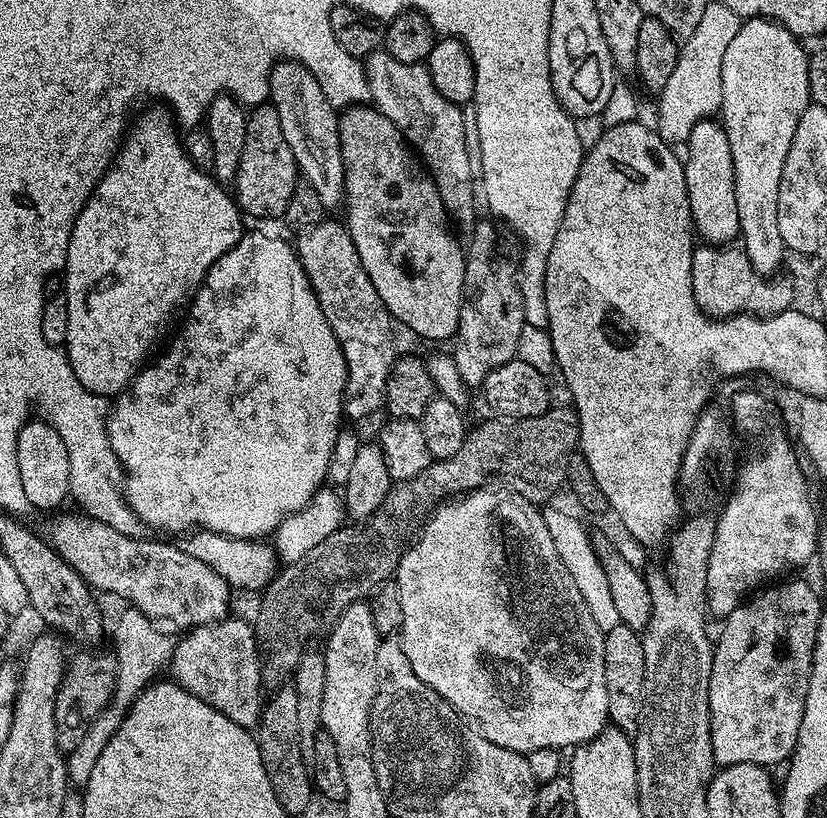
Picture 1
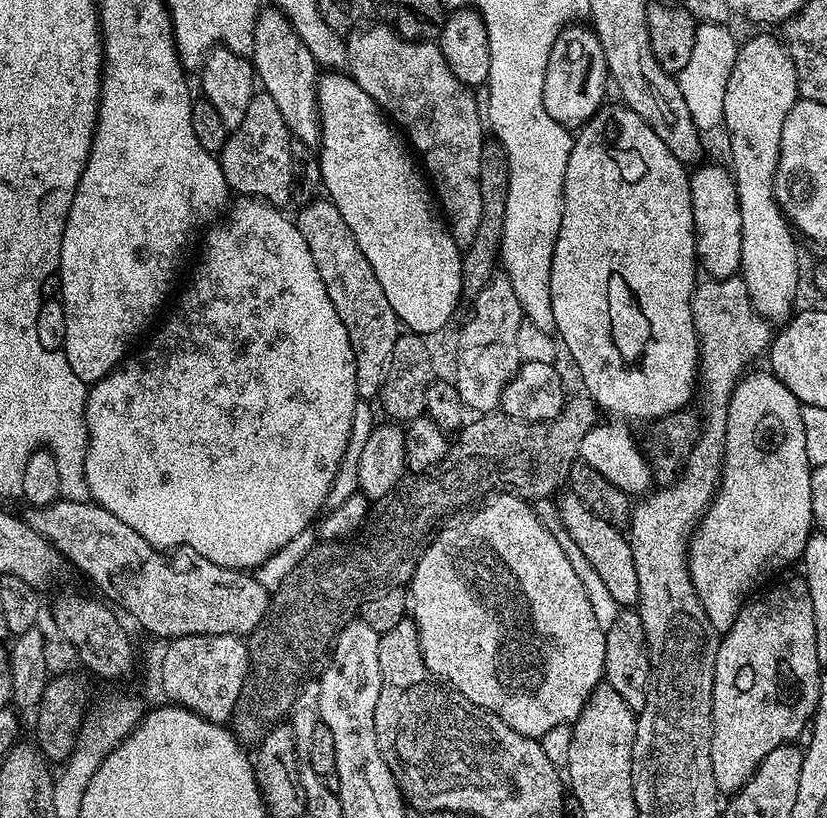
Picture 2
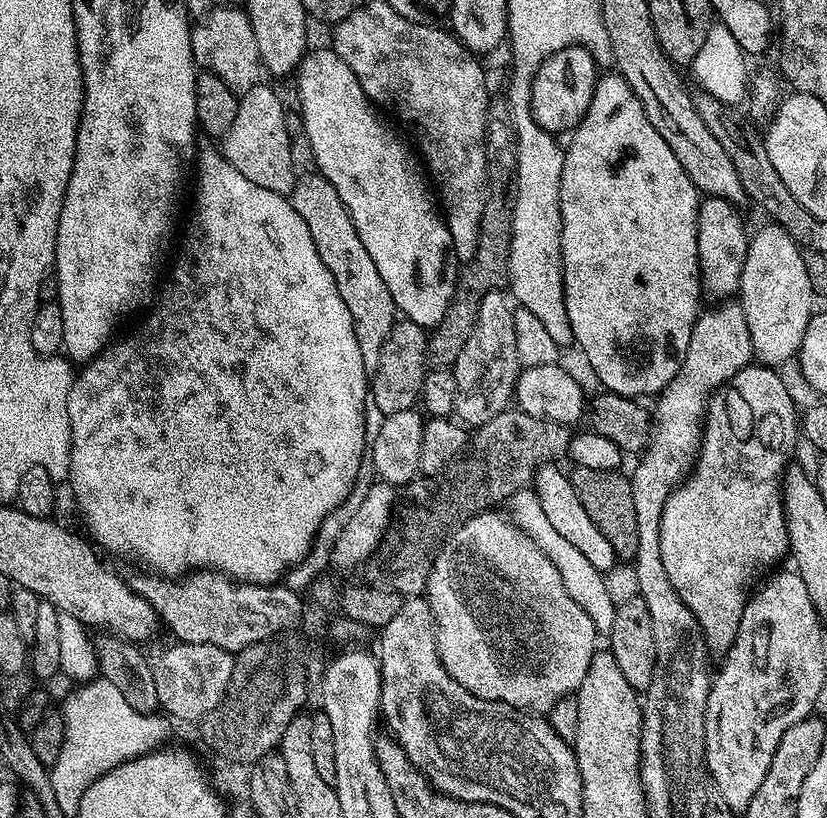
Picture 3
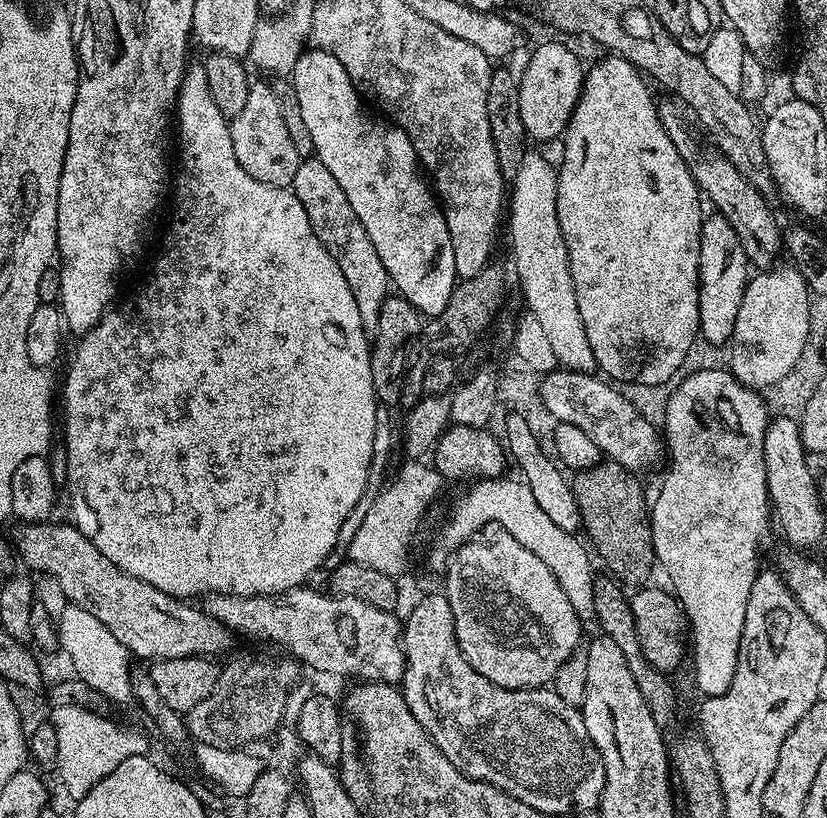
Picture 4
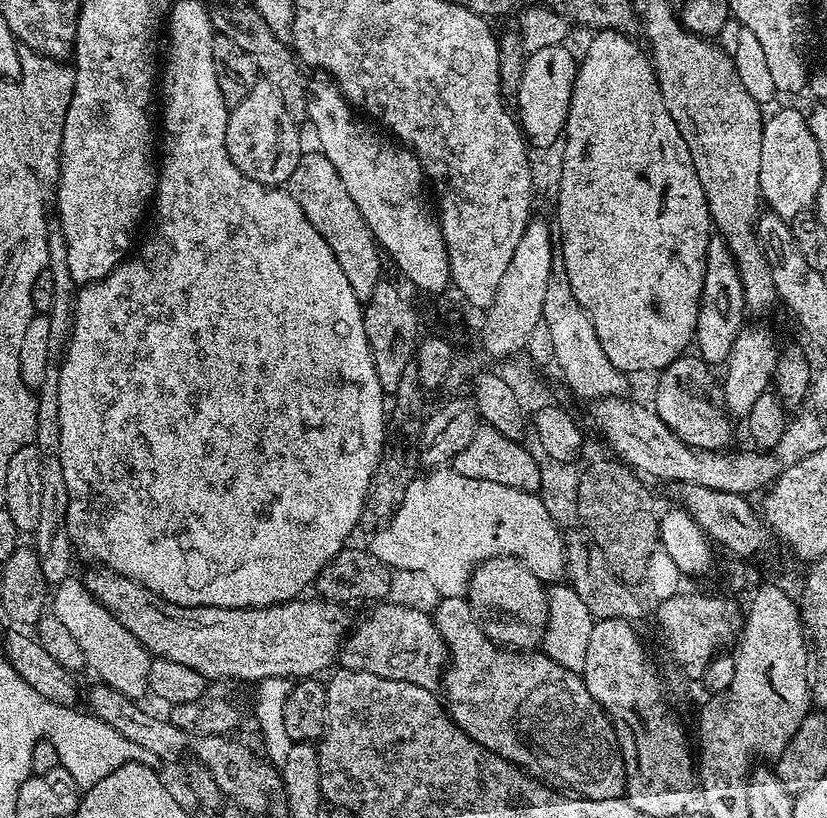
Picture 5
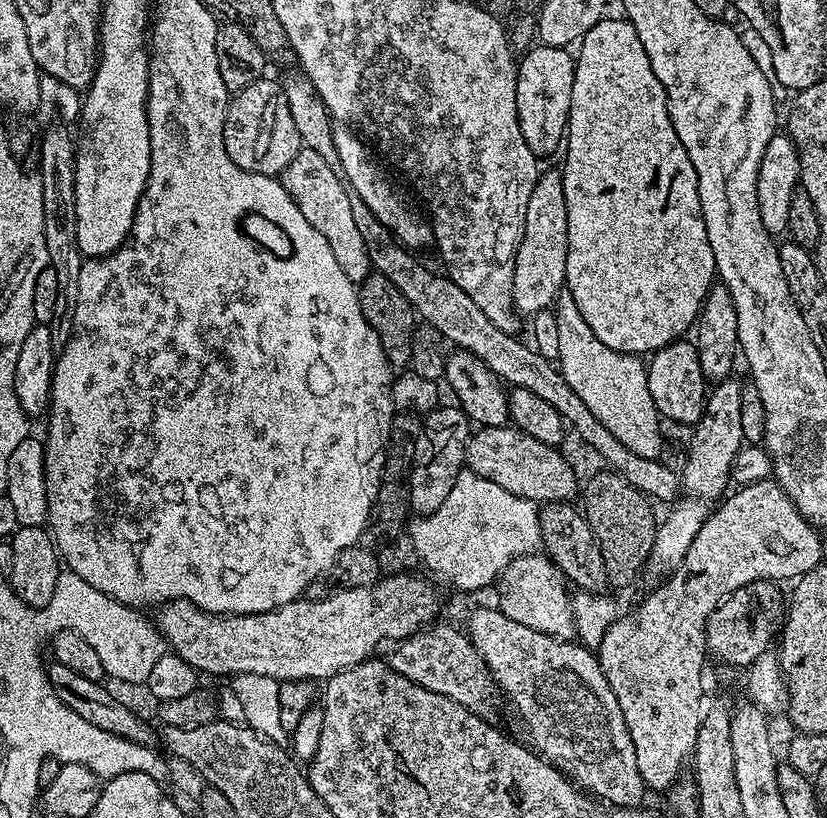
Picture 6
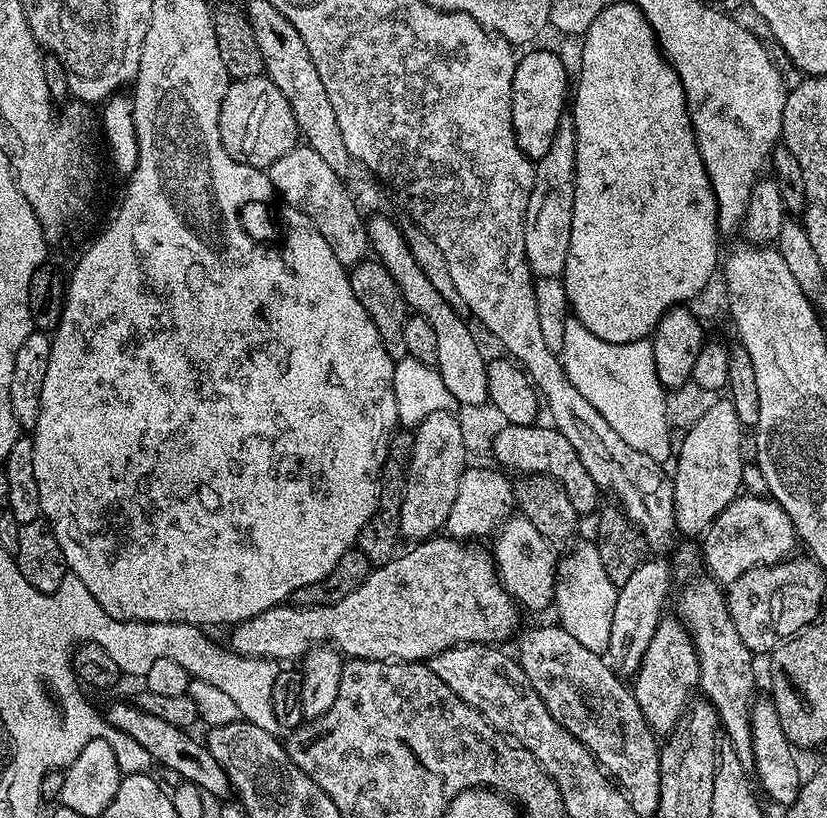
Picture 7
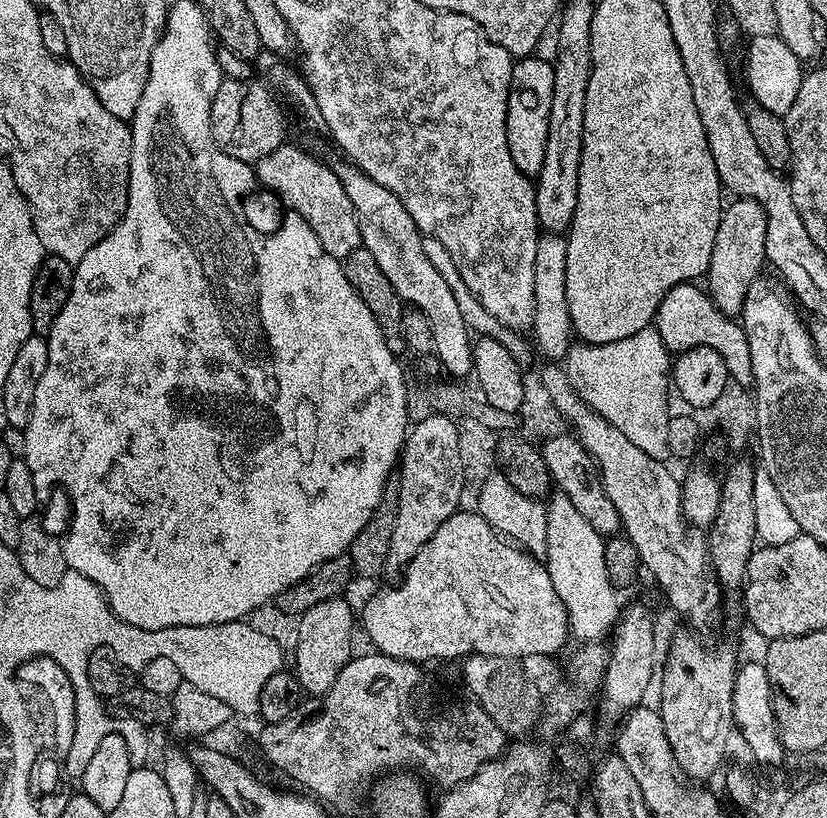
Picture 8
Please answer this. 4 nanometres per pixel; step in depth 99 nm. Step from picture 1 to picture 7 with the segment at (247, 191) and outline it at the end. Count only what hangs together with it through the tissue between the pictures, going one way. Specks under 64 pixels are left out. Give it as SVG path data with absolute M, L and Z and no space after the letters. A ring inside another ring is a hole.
M267 75L254 78L232 80L226 90L226 98L222 98L222 110L218 118L222 146L226 146L226 154L242 164L267 170L282 154L297 147L298 129L294 110L290 110L290 102L286 102L286 94L274 86Z

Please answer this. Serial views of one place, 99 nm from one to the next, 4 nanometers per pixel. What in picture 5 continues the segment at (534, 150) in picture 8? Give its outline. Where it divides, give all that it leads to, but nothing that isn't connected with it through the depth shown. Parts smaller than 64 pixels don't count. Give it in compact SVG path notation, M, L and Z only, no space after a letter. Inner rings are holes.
M564 44L546 46L546 50L533 52L525 59L522 82L514 97L514 104L520 107L518 123L524 139L533 149L548 148L555 140L557 143L563 137L577 67L577 57L572 57L571 50Z

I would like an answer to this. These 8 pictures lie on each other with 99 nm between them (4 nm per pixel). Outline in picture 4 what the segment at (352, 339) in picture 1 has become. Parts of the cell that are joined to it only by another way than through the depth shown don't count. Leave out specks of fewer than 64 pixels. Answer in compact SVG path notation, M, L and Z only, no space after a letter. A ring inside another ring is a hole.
M304 158L290 187L298 202L302 202L302 210L306 210L306 218L310 218L314 234L318 234L318 242L322 242L322 246L330 250L330 258L338 262L338 270L342 270L346 286L350 286L350 294L354 294L362 326L365 330L374 330L378 326L382 302L390 295L388 271L386 266L382 266L382 258L378 258L378 250L374 250L374 242L370 242L362 222L358 222L358 214L354 214L342 186L338 186L334 174L330 174L320 160Z

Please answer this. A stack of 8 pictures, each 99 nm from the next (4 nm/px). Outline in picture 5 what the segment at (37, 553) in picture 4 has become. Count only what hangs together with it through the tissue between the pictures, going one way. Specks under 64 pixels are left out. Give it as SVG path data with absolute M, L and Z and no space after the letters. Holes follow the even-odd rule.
M92 566L88 573L83 573L82 579L93 598L106 606L106 610L110 610L110 614L114 614L114 618L118 618L118 622L122 622L122 626L126 626L126 630L130 630L130 634L134 634L138 642L142 642L149 654L170 662L182 662L182 666L198 670L198 674L202 674L208 682L259 682L279 676L319 677L319 672L327 673L337 663L340 645L350 628L348 616L344 613L347 611L341 605L319 598L297 598L287 600L285 604L271 604L269 608L187 608L164 600L158 594L146 590L146 586L103 566Z

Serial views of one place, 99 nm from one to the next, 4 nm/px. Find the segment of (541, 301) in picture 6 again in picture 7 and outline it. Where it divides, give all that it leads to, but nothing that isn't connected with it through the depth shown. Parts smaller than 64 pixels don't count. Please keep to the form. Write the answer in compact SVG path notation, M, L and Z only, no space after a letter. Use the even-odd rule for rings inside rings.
M571 115L561 117L550 151L541 160L535 161L534 167L534 186L530 190L530 202L526 202L524 219L526 262L533 277L556 278L563 273L566 254L570 254L570 226L574 222L576 131Z

